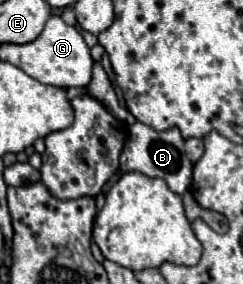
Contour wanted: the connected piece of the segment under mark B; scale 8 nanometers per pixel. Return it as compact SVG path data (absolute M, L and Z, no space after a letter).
M135 122L129 128L129 140L121 152L121 170L137 170L149 178L161 178L167 182L169 190L175 194L185 194L187 190L187 180L189 180L189 188L191 188L191 170L193 164L191 160L187 160L185 148L183 148L183 138L179 128L169 128L163 132L153 130L151 126L143 124L143 122Z

